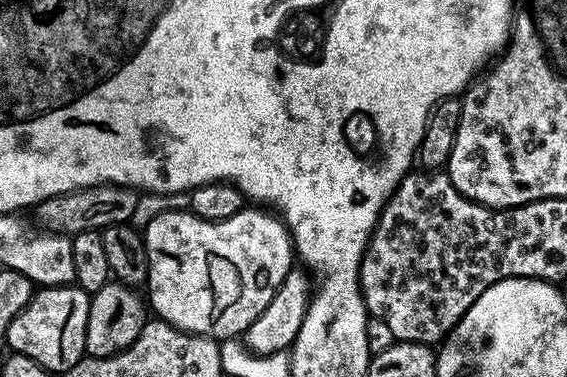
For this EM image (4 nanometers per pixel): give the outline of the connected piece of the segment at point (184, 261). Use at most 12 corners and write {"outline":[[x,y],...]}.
{"outline":[[162,211],[148,303],[189,335],[241,336],[295,262],[277,214]]}

